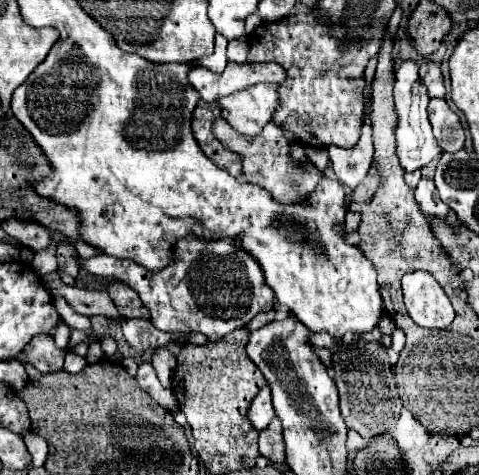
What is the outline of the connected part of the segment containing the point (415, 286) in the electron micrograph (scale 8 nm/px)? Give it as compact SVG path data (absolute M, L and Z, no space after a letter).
M424 270L406 272L402 278L402 294L404 294L406 310L418 326L422 326L422 328L446 328L454 320L452 302L448 300L442 286L436 282L436 278L432 274L428 274Z

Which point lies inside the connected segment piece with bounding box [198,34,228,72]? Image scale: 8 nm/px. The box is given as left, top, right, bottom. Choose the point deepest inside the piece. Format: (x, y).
(215, 62)

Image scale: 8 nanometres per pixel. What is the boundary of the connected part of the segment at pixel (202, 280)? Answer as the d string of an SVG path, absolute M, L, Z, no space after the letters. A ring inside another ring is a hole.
M188 234L174 244L172 252L174 252L174 262L170 262L160 272L150 272L150 270L144 270L144 266L138 266L128 260L118 260L106 254L90 258L90 268L86 270L94 276L124 280L140 296L142 304L150 310L150 322L162 332L176 334L172 338L172 344L178 344L178 346L186 344L190 334L202 334L208 338L208 342L216 342L224 338L226 334L230 334L232 330L246 326L258 312L266 312L272 308L274 292L266 284L260 264L244 248L238 246L236 238L210 240L202 236L198 238L196 234Z

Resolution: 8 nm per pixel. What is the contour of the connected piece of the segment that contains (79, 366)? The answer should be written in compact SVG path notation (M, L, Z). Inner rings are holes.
M68 351L64 359L64 370L72 372L72 374L80 372L88 362L85 357L81 357L75 353Z

